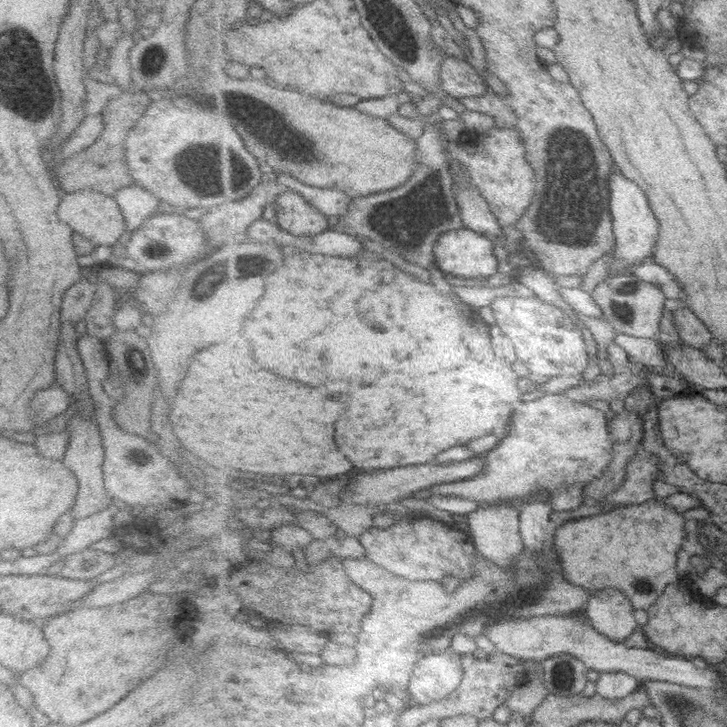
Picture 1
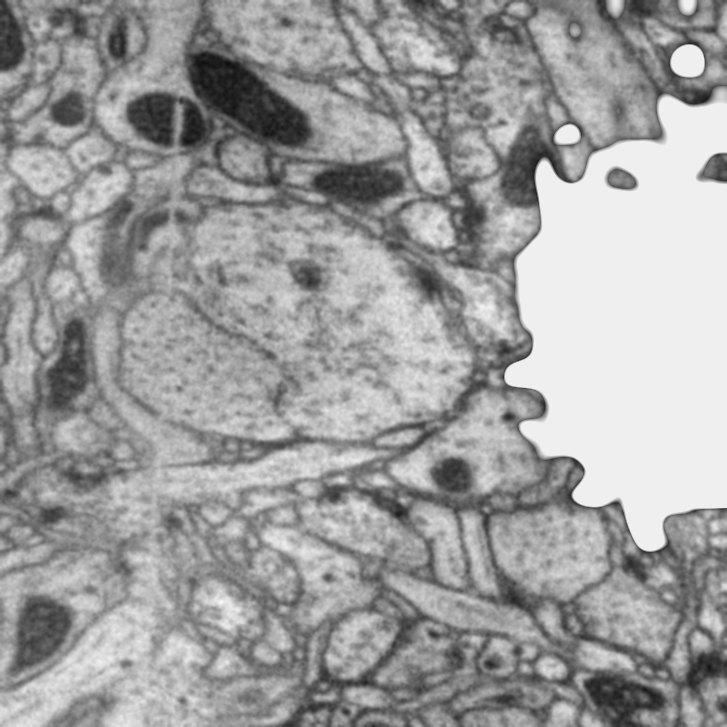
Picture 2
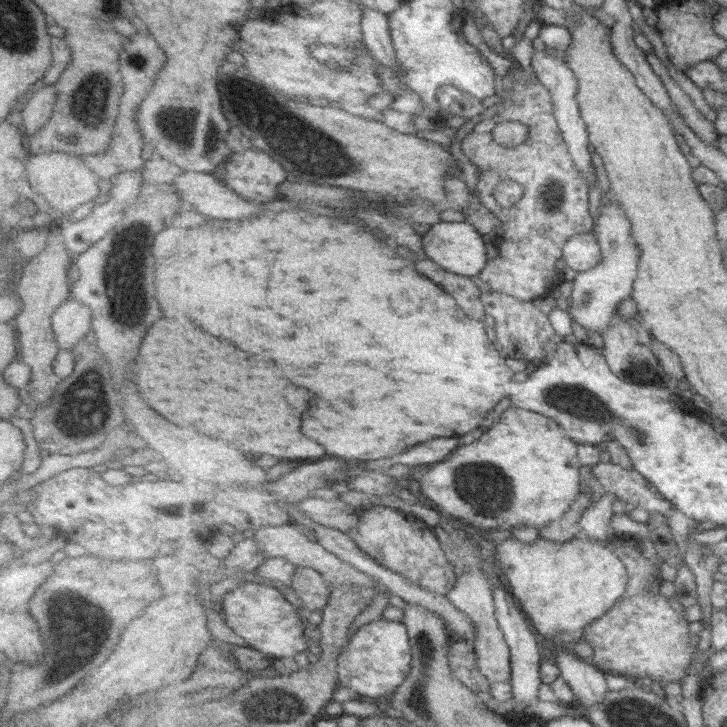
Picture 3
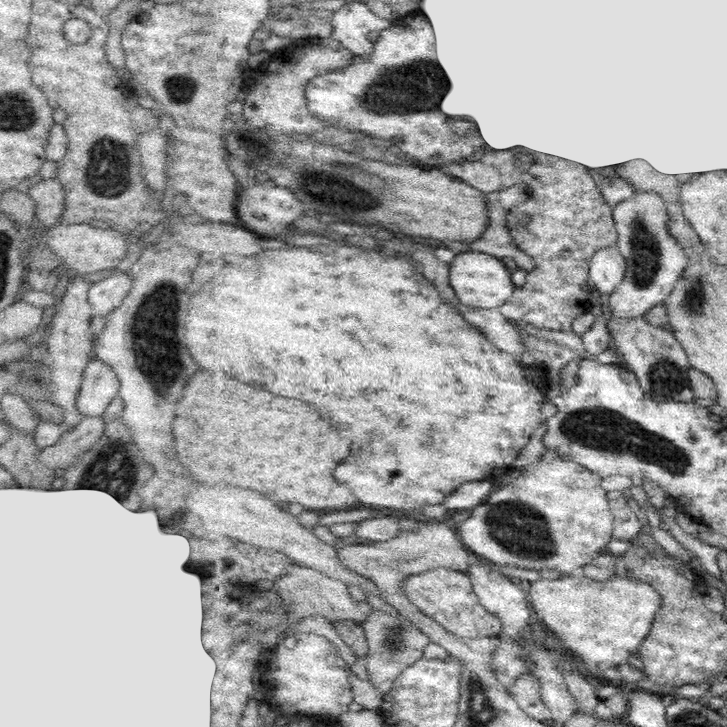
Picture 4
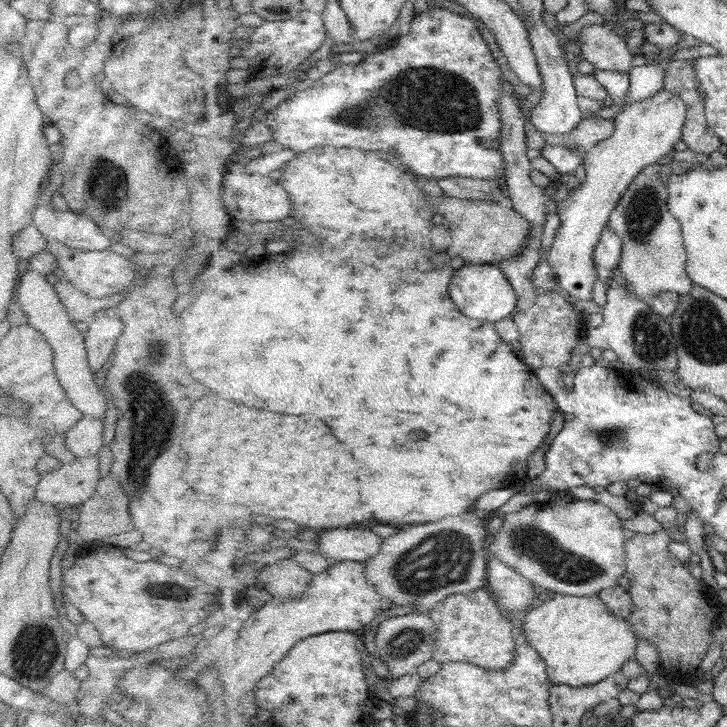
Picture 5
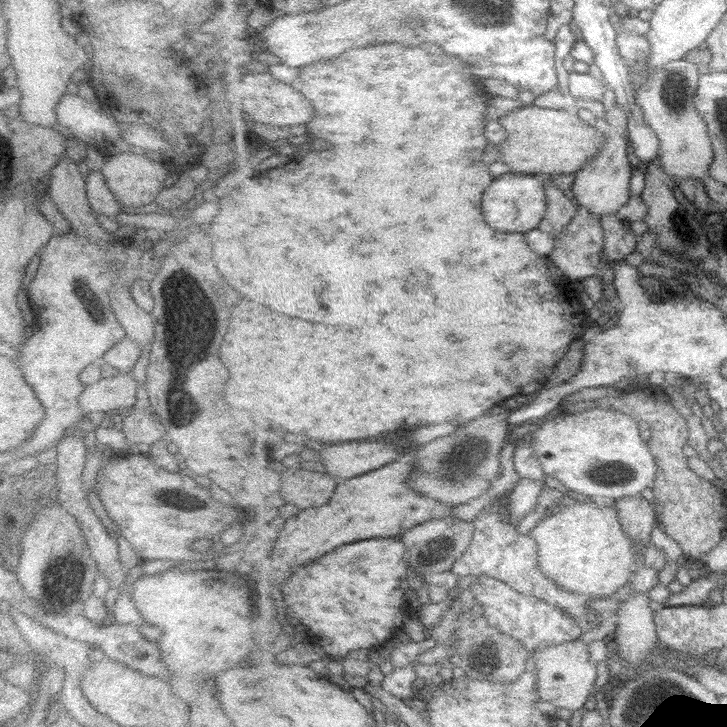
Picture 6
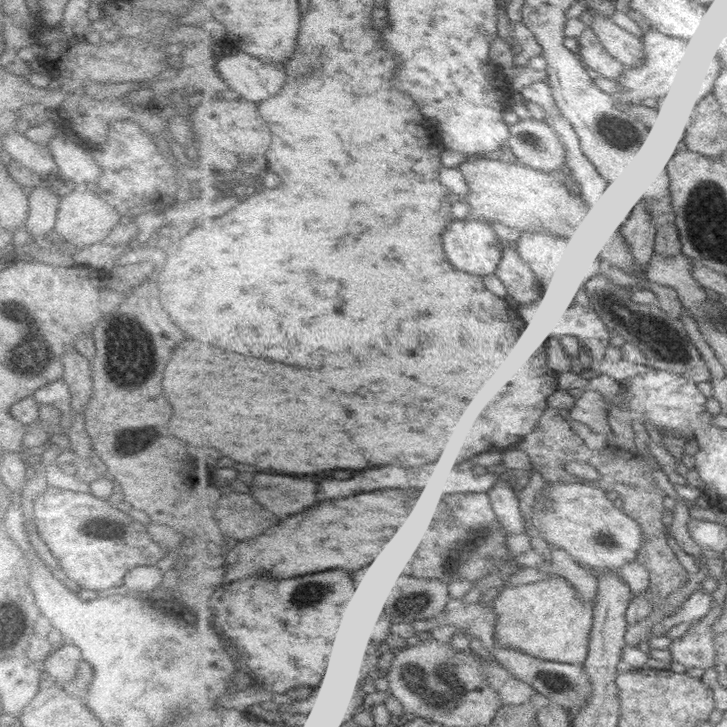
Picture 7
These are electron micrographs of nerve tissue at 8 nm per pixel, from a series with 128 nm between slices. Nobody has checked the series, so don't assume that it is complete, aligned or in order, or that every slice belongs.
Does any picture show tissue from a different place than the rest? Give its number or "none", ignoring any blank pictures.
none

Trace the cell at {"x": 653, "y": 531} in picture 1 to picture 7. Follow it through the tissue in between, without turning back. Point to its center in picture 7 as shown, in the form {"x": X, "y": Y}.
{"x": 548, "y": 621}

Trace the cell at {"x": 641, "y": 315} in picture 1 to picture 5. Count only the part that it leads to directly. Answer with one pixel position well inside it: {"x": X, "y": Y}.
{"x": 654, "y": 260}

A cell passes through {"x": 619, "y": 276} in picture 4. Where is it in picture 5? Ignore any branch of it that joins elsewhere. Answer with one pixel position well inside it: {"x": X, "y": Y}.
{"x": 609, "y": 255}

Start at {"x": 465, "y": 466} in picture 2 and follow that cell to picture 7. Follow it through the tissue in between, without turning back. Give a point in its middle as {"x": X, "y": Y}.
{"x": 580, "y": 519}

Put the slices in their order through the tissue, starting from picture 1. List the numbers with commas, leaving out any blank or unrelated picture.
1, 2, 3, 4, 5, 6, 7

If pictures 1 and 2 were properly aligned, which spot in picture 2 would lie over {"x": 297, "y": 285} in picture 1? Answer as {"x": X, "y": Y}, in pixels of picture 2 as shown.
{"x": 238, "y": 236}

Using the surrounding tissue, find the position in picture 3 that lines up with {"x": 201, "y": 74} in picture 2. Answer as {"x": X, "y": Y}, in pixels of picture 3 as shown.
{"x": 228, "y": 94}

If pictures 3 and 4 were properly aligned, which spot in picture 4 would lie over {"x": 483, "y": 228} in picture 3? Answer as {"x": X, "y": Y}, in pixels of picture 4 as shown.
{"x": 502, "y": 257}

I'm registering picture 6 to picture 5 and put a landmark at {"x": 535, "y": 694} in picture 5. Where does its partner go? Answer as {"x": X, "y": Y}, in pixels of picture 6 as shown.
{"x": 563, "y": 602}

